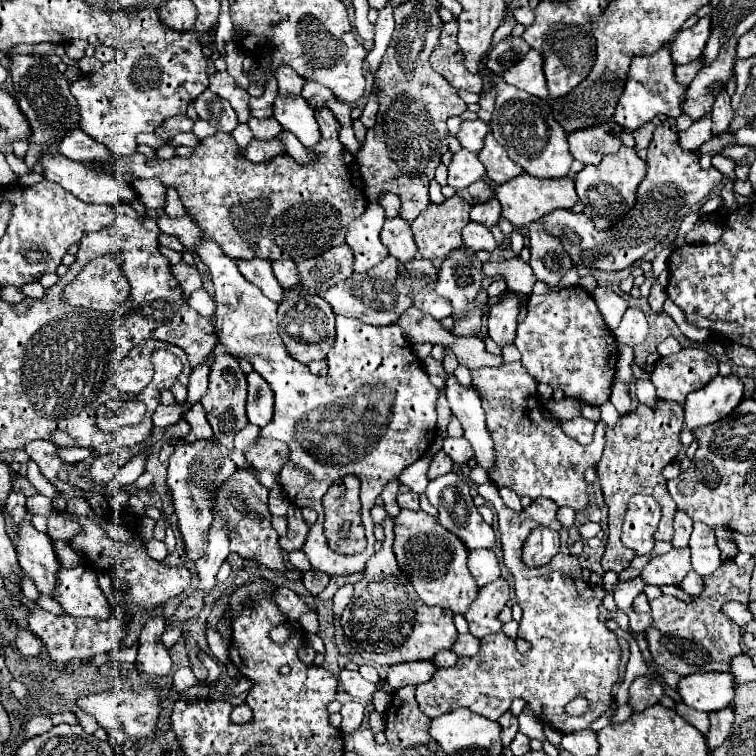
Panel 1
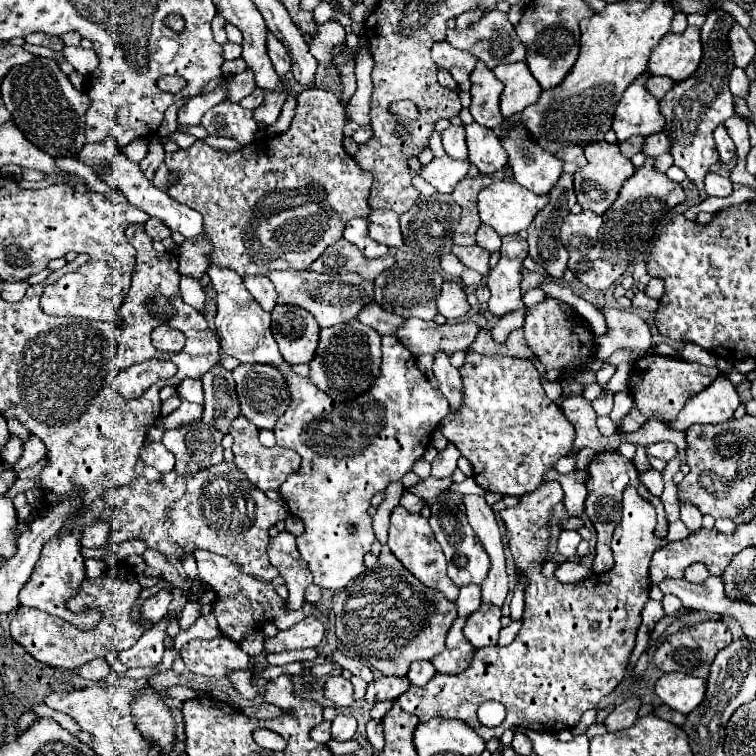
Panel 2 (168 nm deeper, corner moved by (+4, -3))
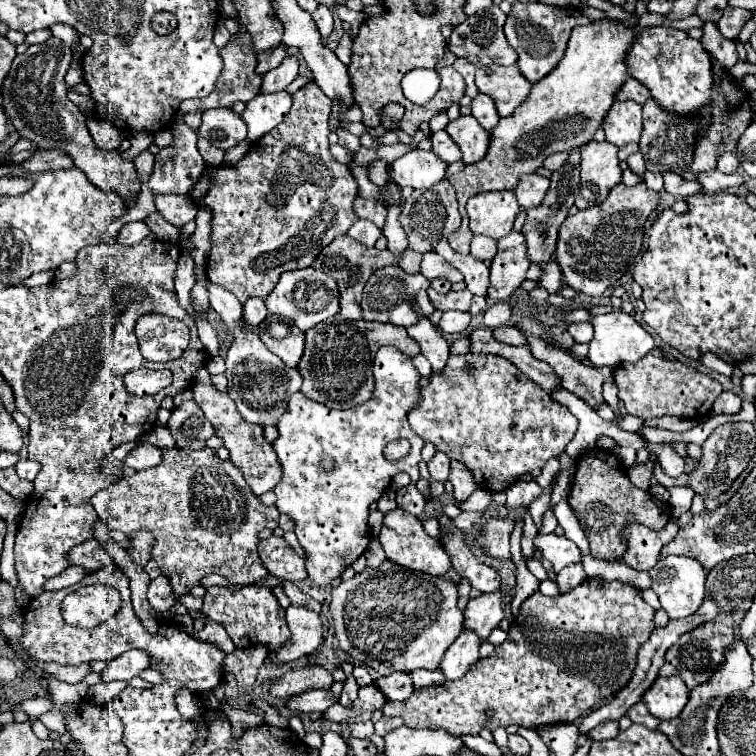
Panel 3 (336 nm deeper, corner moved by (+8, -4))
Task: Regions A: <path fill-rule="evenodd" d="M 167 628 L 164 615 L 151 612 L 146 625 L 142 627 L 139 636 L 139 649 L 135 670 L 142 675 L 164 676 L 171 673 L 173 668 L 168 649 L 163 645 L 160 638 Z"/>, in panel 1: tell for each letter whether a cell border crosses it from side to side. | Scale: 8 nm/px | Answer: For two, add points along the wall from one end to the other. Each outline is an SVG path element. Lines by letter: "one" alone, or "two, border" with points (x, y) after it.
A: one

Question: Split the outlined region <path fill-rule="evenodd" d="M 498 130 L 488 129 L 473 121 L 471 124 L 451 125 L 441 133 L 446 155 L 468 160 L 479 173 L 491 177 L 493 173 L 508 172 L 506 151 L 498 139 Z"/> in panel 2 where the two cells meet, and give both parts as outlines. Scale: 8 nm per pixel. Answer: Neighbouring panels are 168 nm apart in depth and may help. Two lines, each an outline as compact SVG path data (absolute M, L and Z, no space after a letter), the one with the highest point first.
M475 121L465 126L468 161L484 176L508 172L508 158L497 133L498 130L485 128Z
M451 125L441 133L442 144L446 155L457 160L468 160L468 149L465 140L465 126Z

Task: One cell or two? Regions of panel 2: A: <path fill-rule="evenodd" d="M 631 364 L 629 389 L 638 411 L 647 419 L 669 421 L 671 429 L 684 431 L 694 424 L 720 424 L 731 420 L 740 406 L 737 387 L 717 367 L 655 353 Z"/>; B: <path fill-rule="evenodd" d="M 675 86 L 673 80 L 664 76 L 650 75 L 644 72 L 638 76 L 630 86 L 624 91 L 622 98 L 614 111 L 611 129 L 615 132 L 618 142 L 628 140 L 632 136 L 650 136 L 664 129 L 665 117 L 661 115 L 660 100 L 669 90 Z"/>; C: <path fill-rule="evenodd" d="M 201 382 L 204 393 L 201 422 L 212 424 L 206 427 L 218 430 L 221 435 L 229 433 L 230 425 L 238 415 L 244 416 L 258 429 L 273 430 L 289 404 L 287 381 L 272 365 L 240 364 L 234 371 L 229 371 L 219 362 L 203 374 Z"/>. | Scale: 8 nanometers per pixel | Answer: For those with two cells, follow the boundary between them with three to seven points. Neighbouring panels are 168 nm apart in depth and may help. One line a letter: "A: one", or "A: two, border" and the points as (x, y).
A: two, border (721, 373), (702, 390), (695, 393), (670, 422)
B: two, border (651, 75), (645, 87), (660, 99)
C: two, border (232, 371), (231, 376), (235, 384), (240, 414)

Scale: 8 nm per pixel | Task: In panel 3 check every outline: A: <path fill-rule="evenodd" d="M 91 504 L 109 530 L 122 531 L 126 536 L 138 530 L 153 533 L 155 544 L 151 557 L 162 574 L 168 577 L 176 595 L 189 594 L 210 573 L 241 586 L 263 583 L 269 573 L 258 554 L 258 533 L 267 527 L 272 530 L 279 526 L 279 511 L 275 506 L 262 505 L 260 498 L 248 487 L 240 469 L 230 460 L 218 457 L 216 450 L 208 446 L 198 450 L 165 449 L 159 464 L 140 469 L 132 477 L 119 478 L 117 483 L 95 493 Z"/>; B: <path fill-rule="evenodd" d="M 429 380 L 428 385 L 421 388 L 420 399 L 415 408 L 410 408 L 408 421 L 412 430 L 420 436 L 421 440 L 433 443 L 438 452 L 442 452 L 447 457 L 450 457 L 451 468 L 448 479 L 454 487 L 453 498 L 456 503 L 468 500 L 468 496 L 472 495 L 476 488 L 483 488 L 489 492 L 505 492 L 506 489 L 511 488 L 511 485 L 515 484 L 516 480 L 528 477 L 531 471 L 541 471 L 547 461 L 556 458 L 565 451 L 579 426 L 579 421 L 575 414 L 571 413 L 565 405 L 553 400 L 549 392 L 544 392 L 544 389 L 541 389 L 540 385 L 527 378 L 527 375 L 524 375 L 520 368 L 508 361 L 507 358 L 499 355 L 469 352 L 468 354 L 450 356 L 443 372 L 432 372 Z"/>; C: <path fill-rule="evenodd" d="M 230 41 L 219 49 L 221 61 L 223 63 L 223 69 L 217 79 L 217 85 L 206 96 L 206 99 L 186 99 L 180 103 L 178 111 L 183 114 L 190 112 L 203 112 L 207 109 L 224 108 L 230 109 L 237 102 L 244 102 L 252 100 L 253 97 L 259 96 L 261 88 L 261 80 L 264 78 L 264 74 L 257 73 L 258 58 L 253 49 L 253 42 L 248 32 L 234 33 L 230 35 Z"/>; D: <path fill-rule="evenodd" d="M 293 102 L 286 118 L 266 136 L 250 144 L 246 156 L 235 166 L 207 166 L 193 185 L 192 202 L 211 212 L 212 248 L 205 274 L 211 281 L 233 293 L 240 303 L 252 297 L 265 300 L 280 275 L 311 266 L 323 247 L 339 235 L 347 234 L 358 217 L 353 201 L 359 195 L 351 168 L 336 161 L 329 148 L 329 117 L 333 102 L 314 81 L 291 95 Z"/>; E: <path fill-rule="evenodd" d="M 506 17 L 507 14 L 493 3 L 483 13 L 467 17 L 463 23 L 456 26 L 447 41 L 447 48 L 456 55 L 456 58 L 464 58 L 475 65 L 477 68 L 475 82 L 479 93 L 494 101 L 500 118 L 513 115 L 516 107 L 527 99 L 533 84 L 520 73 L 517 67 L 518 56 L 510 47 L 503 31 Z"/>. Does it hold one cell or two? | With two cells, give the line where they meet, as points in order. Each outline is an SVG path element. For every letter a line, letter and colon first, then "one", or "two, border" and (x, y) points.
A: one
B: two, border (451, 460), (461, 460), (465, 464), (472, 473), (477, 487)
C: one
D: one
E: two, border (515, 64), (503, 65), (493, 63), (477, 68)

